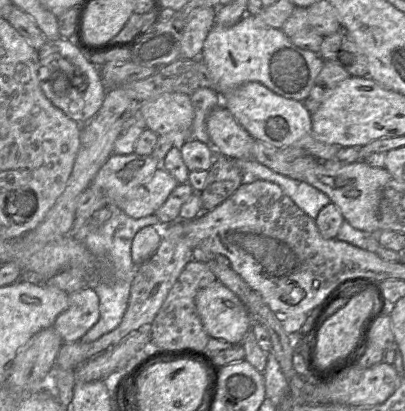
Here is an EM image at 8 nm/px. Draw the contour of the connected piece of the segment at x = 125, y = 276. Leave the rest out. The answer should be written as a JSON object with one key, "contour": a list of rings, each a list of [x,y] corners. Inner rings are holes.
{"contour":[[[113,209],[111,217],[102,224],[87,221],[82,226],[74,226],[70,235],[82,242],[96,257],[97,265],[92,275],[92,283],[89,285],[99,297],[100,318],[98,322],[81,338],[79,342],[93,342],[101,336],[111,332],[121,323],[128,306],[131,283],[136,272],[136,265],[131,257],[131,244],[136,233],[146,226],[161,227],[158,217],[148,215],[135,219],[119,209]]]}

